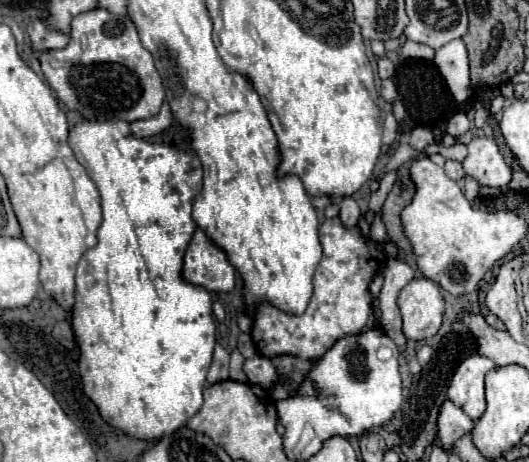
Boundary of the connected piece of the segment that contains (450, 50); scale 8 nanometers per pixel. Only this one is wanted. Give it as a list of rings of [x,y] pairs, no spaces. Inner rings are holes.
[[[462,39],[450,41],[436,51],[434,63],[442,73],[448,89],[452,91],[458,103],[466,101],[472,93],[470,79],[468,79],[468,51]]]

